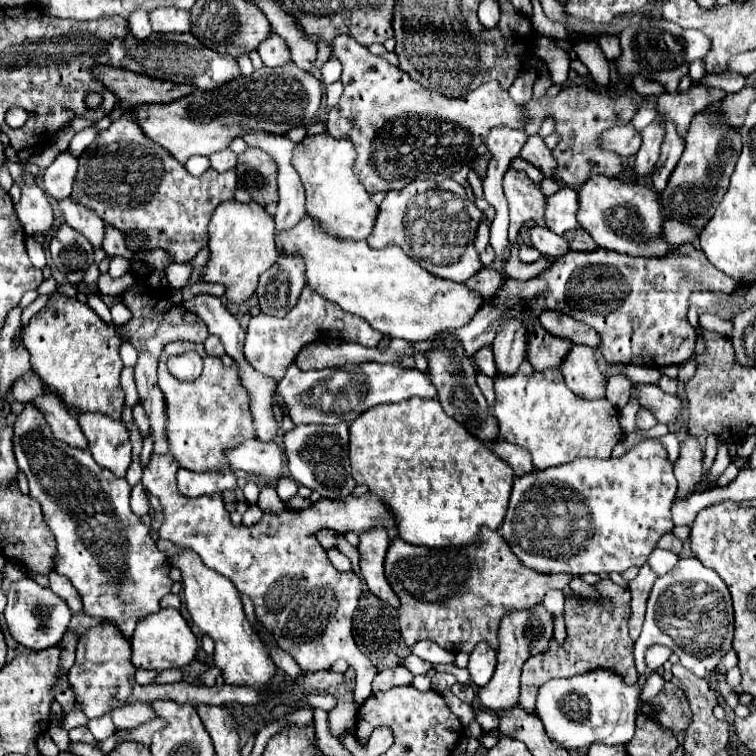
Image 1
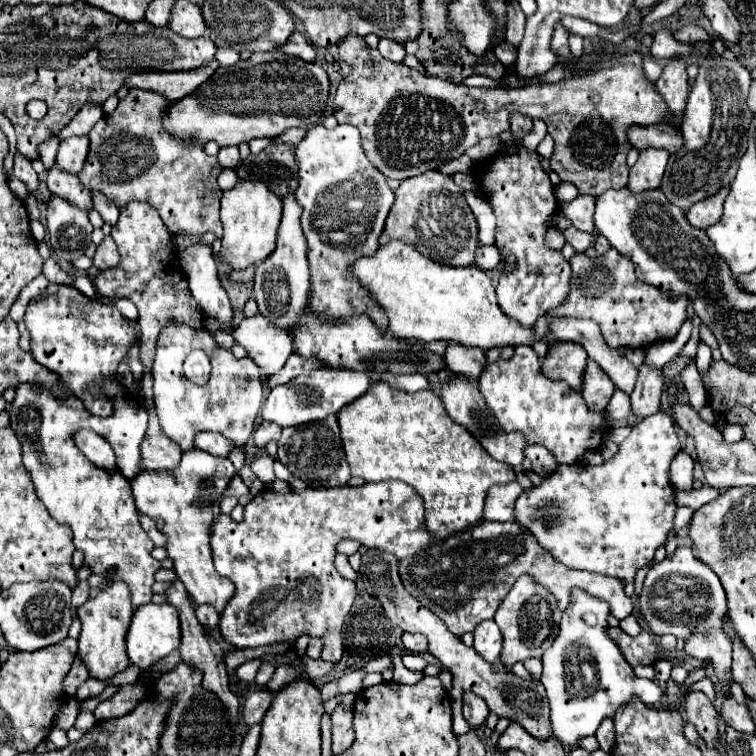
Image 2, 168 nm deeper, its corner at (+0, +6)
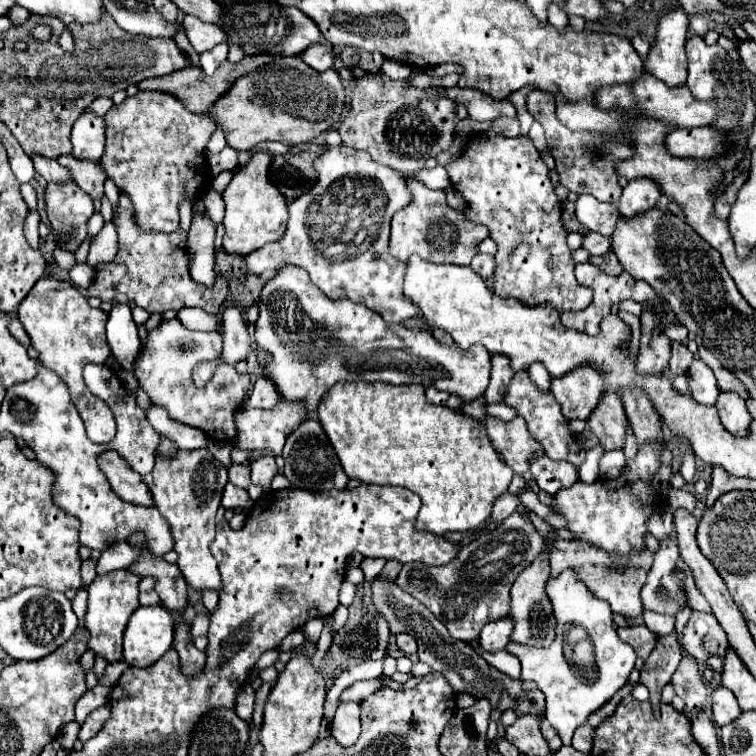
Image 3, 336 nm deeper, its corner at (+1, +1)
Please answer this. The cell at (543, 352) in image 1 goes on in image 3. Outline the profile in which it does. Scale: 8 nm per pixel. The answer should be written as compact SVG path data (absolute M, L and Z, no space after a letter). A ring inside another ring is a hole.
M586 366L576 368L558 380L552 380L550 392L558 400L566 418L588 420L588 416L594 412L600 398L604 396L606 386L602 376Z

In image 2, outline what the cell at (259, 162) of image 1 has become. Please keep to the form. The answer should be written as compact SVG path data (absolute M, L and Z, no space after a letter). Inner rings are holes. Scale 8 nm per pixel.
M269 145L259 155L249 155L237 169L239 179L267 183L275 195L297 189L297 163L293 159L293 145Z

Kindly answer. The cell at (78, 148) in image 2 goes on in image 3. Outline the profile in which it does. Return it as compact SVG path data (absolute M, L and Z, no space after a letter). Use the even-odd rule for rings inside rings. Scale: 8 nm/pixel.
M84 112L72 126L72 156L78 160L100 160L104 152L104 118Z

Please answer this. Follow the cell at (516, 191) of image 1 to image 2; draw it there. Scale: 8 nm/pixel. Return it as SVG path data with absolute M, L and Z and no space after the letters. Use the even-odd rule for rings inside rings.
M521 149L517 155L495 155L479 169L483 169L479 173L481 191L489 199L497 217L495 245L503 259L507 259L507 255L517 259L517 267L511 273L501 273L497 285L497 303L503 307L505 315L511 315L511 319L517 319L523 323L523 327L533 327L537 317L563 303L571 279L571 267L563 259L561 251L551 251L545 247L545 223L557 209L553 185L549 175L539 165L539 153L525 149Z

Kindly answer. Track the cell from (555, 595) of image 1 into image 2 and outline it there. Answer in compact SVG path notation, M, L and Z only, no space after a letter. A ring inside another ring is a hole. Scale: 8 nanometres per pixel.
M573 591L573 605L563 613L561 629L555 643L543 653L541 683L551 705L553 735L563 745L579 745L587 735L595 735L603 719L613 719L615 711L631 699L641 699L647 705L661 701L663 689L649 679L633 673L623 659L619 647L605 633L609 607L601 599L593 599L583 591Z

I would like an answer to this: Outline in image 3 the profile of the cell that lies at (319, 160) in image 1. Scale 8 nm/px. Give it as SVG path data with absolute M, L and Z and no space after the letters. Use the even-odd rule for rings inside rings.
M344 144L334 148L330 146L328 152L316 160L316 168L318 168L316 186L310 192L296 198L294 202L290 202L288 206L290 220L282 240L266 244L266 248L258 248L250 256L246 256L250 272L260 276L262 280L270 280L278 272L278 268L294 264L298 268L304 268L310 274L312 284L316 284L332 300L348 298L352 302L364 304L366 308L378 312L386 322L400 324L410 318L418 318L426 324L426 318L422 316L422 312L418 312L418 306L410 304L402 292L406 264L396 260L388 252L390 220L398 210L406 208L412 200L406 186L406 178L398 170L374 162L370 154L358 152Z

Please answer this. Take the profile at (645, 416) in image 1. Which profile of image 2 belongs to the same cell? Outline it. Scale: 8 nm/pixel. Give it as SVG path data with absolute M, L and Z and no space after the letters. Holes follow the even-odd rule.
M645 365L639 369L639 379L631 393L631 415L635 421L645 419L647 415L655 415L655 411L661 409L663 387L665 381L661 371L651 371Z

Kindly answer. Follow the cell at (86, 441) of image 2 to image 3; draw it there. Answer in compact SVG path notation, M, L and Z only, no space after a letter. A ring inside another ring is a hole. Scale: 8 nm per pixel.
M108 450L98 458L100 470L106 474L108 482L112 484L112 490L130 504L142 504L142 506L154 506L154 498L150 496L150 490L146 488L146 482L140 474L136 474L126 460L114 452Z

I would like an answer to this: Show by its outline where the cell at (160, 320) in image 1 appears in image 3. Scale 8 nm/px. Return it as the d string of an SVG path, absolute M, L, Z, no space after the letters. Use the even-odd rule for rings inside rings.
M120 196L114 226L118 232L118 254L110 264L98 264L98 268L94 268L96 276L88 288L90 296L98 296L100 300L114 300L118 292L124 292L130 302L148 312L198 306L210 314L218 314L228 294L228 280L222 274L216 274L214 288L202 288L202 284L194 284L190 276L190 258L186 256L186 232L182 228L172 234L140 230L134 224L128 196Z

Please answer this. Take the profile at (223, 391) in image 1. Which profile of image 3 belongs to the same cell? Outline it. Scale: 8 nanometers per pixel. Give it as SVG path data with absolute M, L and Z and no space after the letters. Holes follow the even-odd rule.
M178 318L166 320L154 330L148 332L144 346L134 362L134 376L138 378L142 390L150 400L164 406L170 418L180 420L188 426L200 428L208 436L228 442L236 438L234 414L242 398L250 390L250 374L236 372L234 366L222 364L210 378L204 388L194 386L192 368L202 360L216 360L222 352L222 334L220 332L192 332L182 326Z

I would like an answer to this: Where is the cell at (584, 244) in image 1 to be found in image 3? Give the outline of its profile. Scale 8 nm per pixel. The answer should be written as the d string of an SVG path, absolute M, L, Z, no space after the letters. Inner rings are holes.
M610 252L610 254L606 254L606 256L592 256L590 262L596 264L602 272L606 272L606 274L610 274L610 276L618 276L618 274L622 274L622 270L624 270L624 268L620 266L618 258L614 256L614 252Z

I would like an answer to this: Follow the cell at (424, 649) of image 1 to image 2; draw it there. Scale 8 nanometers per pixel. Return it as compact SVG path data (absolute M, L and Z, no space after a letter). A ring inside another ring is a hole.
M405 633L405 635L403 635L403 647L405 647L409 653L427 653L427 637L425 637L425 635Z

